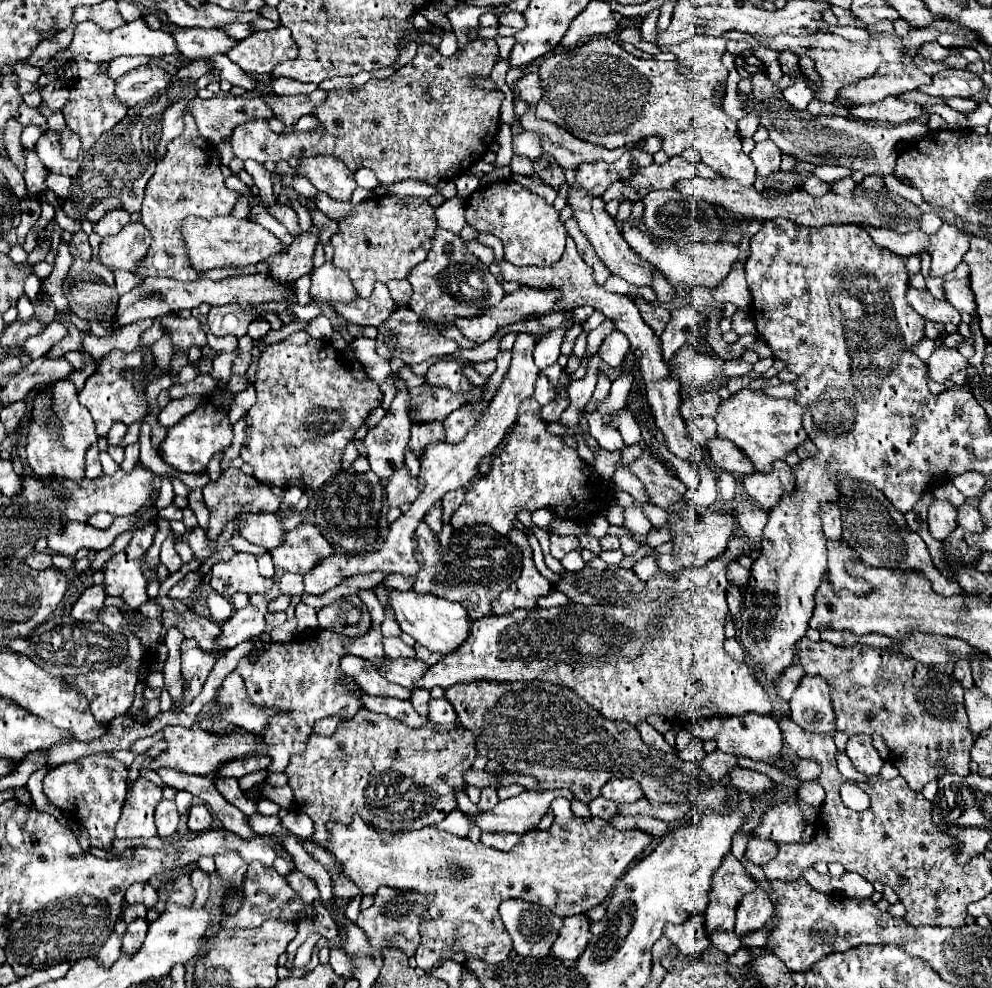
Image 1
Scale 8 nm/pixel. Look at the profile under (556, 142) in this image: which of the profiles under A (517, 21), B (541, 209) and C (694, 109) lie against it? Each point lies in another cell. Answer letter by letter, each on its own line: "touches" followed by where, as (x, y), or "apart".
A: apart
B: apart
C: touches (576, 135)

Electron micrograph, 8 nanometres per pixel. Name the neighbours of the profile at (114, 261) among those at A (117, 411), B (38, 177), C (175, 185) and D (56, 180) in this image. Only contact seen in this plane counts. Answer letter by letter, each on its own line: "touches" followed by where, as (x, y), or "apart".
A: apart
B: apart
C: touches (149, 244)
D: apart

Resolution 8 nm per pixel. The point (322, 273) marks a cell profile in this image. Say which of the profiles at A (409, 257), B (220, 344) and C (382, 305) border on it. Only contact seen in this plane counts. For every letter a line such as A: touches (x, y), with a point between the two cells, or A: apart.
A: touches (348, 277)
B: apart
C: touches (346, 304)

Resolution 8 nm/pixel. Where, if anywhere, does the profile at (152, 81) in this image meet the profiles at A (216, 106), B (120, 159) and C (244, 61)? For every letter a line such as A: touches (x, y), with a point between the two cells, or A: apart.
A: apart
B: touches (152, 96)
C: apart

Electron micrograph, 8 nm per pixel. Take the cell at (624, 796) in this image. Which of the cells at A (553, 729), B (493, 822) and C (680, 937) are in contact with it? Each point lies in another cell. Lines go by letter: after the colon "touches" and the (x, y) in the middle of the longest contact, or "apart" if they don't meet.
A: touches (623, 776)
B: apart
C: apart

